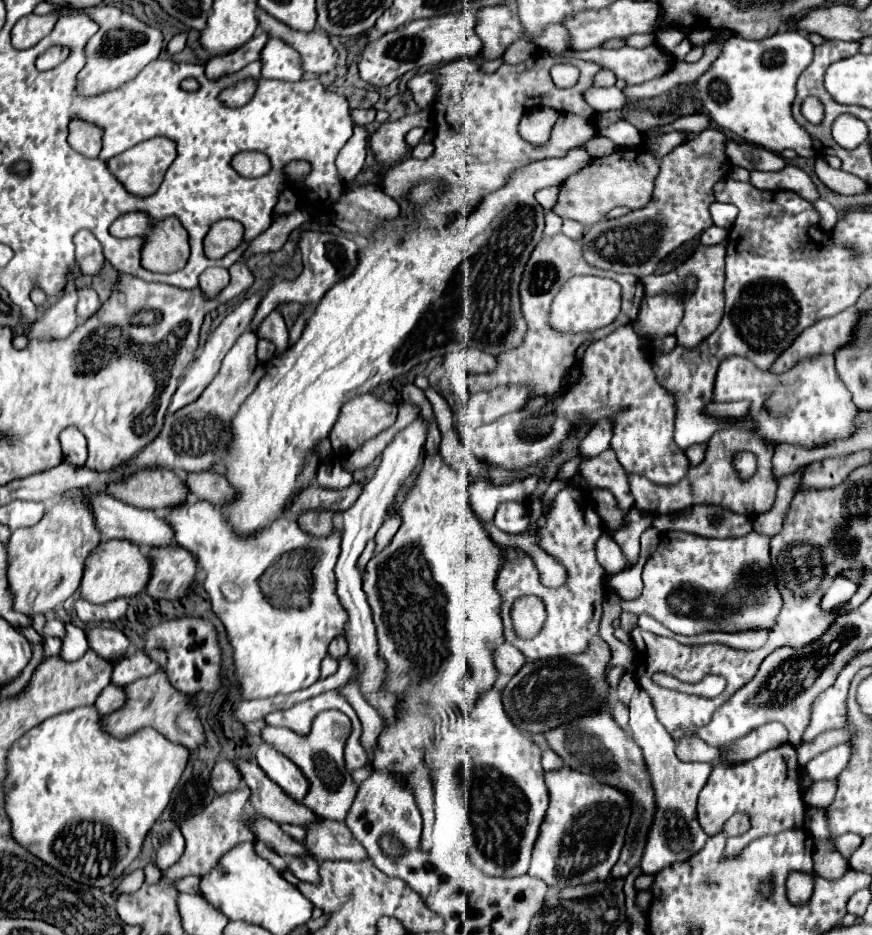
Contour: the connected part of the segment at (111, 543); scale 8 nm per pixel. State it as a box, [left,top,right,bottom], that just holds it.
[80,540,150,604]

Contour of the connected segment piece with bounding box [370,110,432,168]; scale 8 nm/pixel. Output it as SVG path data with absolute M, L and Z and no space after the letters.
M420 110L396 122L384 122L376 132L370 134L370 150L374 158L388 168L402 162L410 148L404 136L408 134L408 130L412 130L412 126L416 128L422 124L432 124L430 110Z

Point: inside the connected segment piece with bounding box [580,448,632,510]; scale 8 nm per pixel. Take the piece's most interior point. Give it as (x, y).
(604, 471)

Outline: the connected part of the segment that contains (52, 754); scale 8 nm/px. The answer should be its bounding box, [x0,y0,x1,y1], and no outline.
[4,706,188,886]

